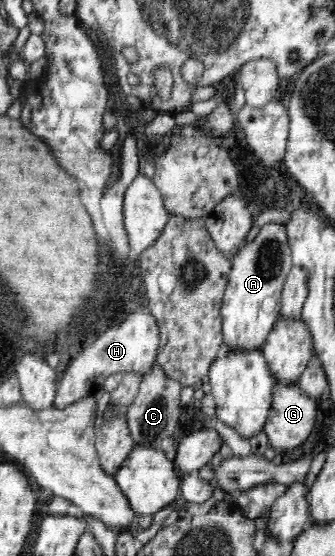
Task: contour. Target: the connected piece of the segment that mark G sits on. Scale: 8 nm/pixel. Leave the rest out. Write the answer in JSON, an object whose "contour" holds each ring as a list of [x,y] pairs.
{"contour":[[[275,382],[273,404],[265,422],[264,432],[278,452],[294,450],[310,436],[314,428],[317,402],[298,384],[283,386]]]}

